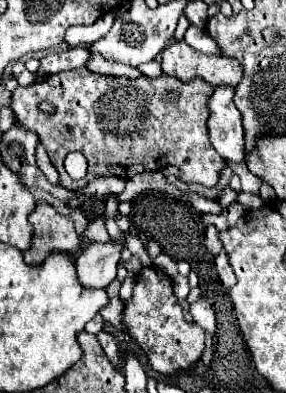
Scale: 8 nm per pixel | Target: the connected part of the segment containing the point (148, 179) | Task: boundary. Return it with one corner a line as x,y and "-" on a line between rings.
145,172
141,176
127,180
125,190
117,194
117,198
119,202
129,202
137,194
147,192
147,190
163,190
167,194
179,194
177,188
173,184
169,184
161,172

